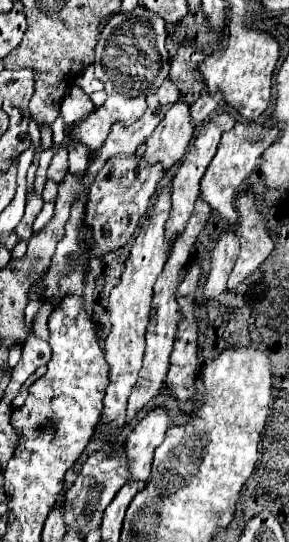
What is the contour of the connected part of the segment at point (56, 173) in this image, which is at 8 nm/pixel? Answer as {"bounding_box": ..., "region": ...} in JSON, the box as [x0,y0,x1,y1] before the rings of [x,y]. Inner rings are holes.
{"bounding_box":[47,152,69,184],"region":[[[61,152],[55,154],[55,156],[53,156],[53,162],[51,162],[49,170],[47,170],[47,178],[59,184],[59,182],[65,178],[65,174],[67,174],[67,166],[69,166],[67,154],[61,154]]]}

